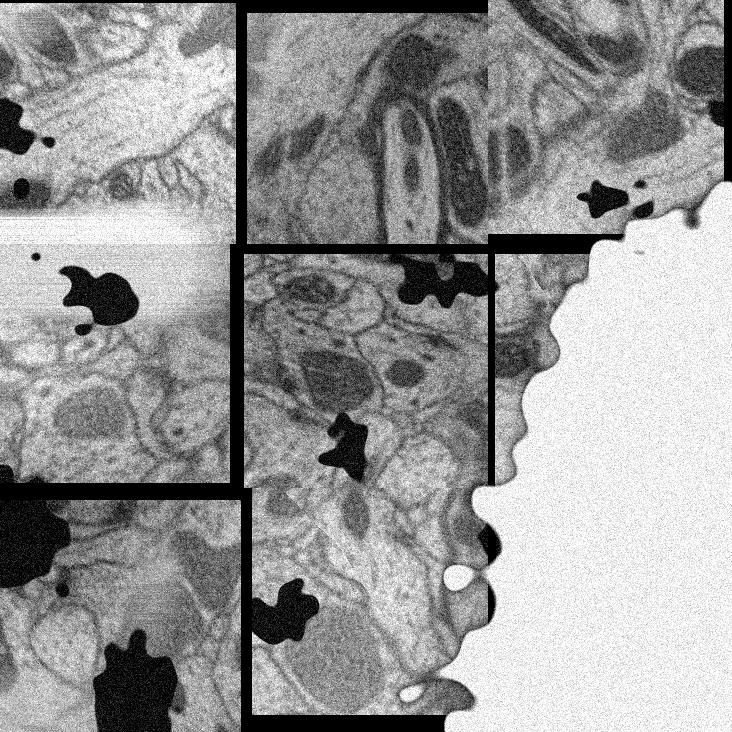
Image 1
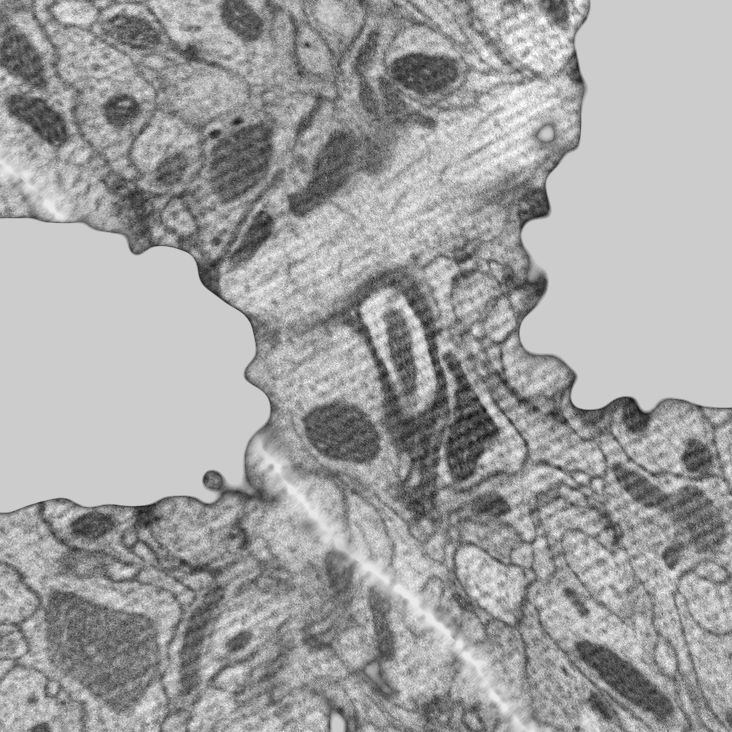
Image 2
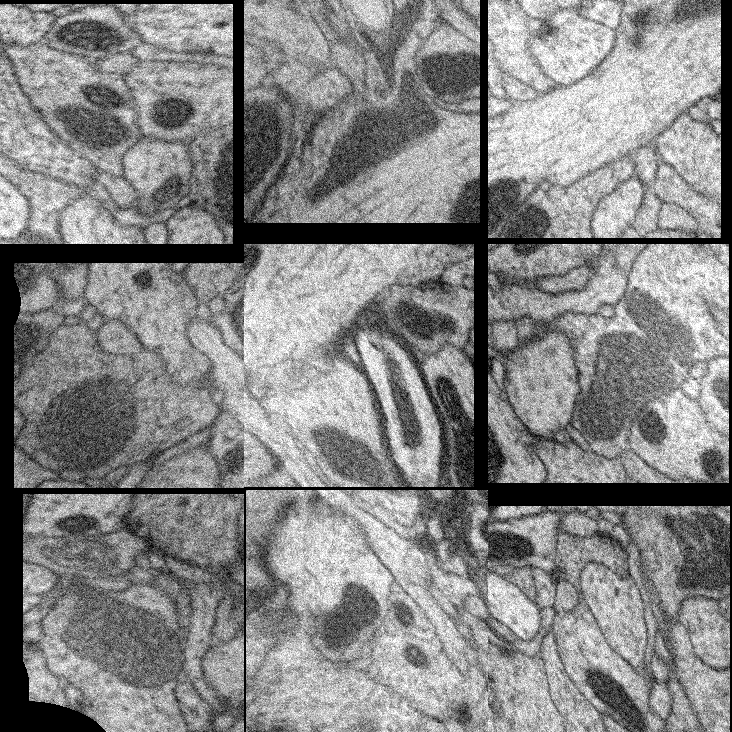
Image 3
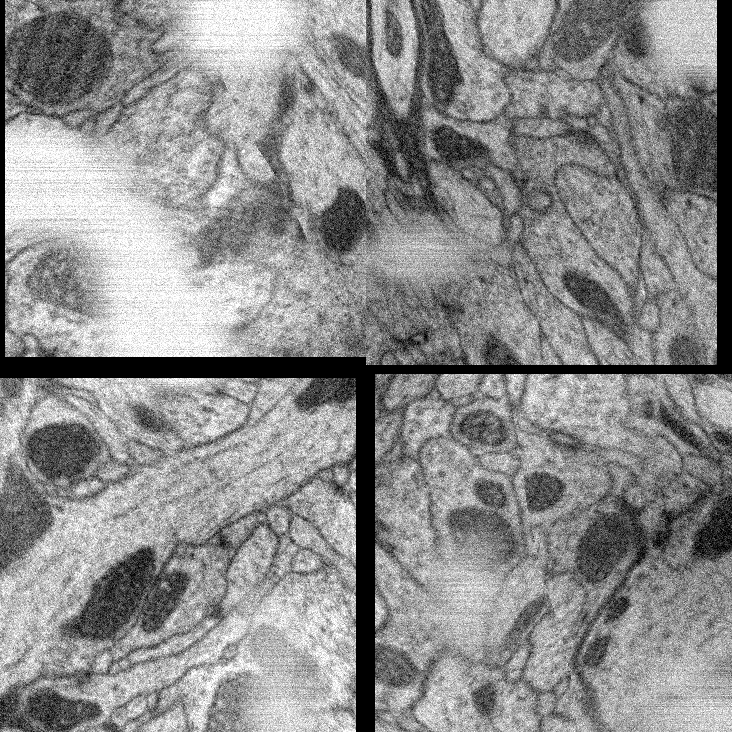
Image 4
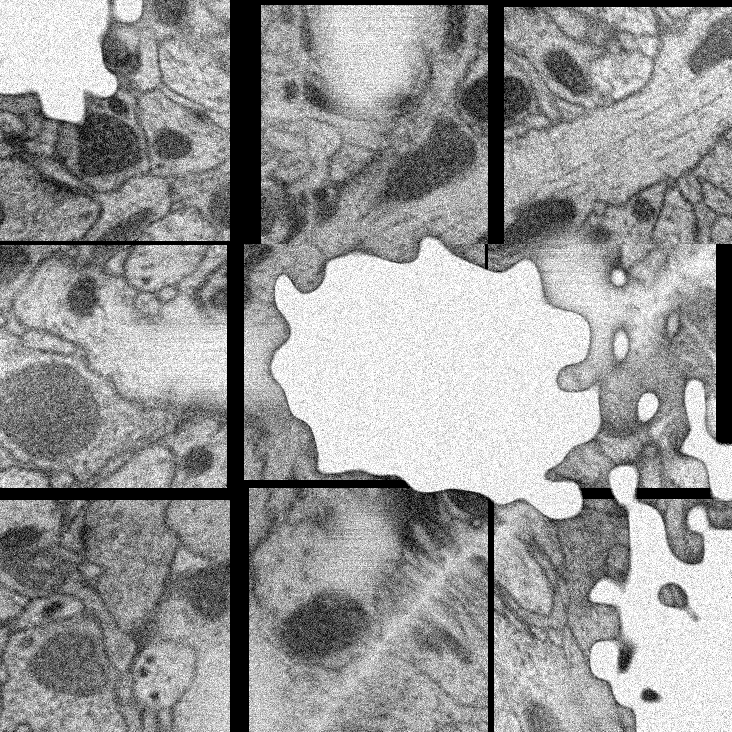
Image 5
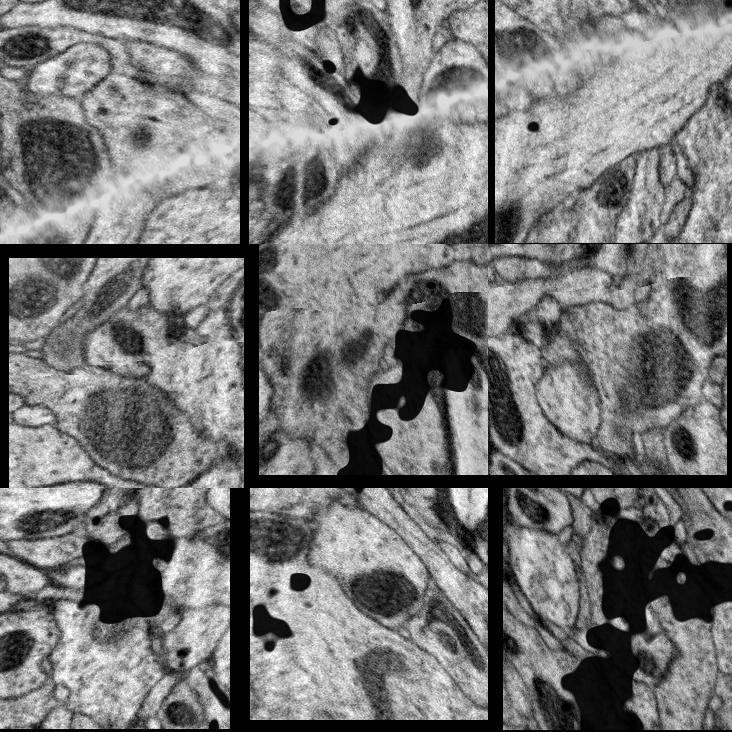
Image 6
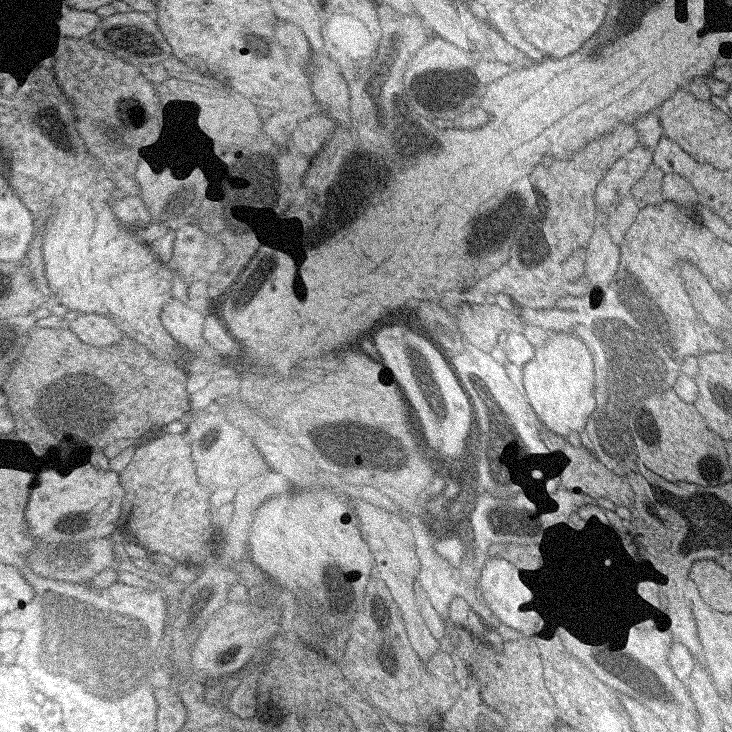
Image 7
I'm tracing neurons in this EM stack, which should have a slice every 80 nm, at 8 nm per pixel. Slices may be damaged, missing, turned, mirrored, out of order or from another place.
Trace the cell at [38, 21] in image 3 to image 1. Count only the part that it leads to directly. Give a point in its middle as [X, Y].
[253, 291]

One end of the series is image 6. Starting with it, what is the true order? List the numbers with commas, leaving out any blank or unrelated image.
6, 1, 5, 4, 3, 7, 2

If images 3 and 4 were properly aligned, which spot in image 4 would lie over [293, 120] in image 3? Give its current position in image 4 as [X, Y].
[643, 517]

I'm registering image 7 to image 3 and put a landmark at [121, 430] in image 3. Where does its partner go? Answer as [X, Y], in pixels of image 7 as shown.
[111, 415]

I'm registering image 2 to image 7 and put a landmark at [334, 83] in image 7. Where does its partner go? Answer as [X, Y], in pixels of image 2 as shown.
[324, 64]

